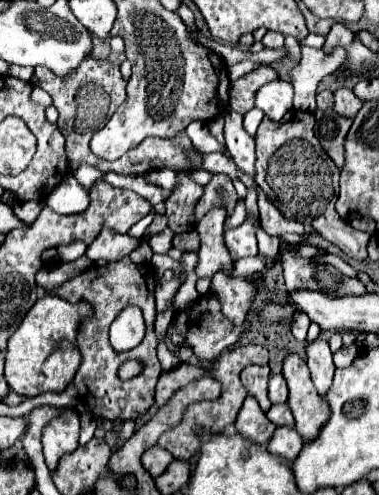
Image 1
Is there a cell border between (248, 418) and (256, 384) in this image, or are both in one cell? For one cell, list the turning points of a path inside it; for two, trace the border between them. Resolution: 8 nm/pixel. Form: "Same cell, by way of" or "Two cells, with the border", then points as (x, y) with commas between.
Two cells, with the border (248, 395), (253, 396), (253, 398), (255, 398), (255, 400), (257, 400), (257, 402), (259, 403), (261, 410), (264, 413), (266, 413)

